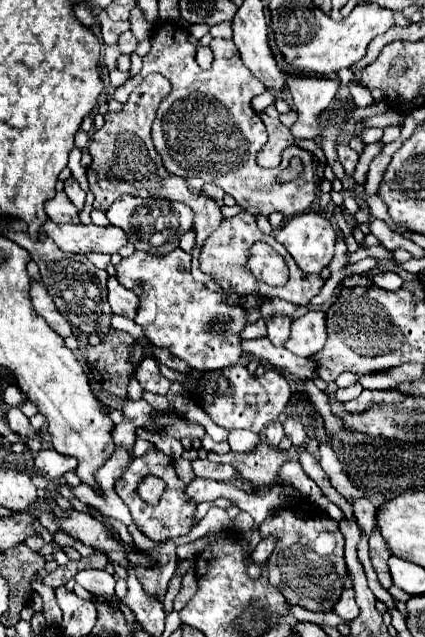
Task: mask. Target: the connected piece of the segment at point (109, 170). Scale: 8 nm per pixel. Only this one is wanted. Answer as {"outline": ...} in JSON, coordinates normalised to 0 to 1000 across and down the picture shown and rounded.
{"outline":[[[355,115],[351,121],[341,121],[341,130],[332,130],[304,152],[304,159],[294,162],[285,177],[252,177],[247,181],[247,196],[224,206],[214,228],[209,228],[209,240],[219,246],[214,262],[205,265],[205,281],[209,281],[209,294],[224,306],[224,328],[252,331],[261,325],[261,319],[275,312],[275,306],[318,306],[318,309],[379,309],[379,312],[398,312],[398,316],[426,316],[435,322],[445,322],[459,331],[459,385],[449,391],[449,432],[459,441],[487,444],[504,440],[501,433],[480,430],[468,424],[468,391],[482,381],[482,375],[515,356],[525,338],[515,331],[515,322],[482,309],[482,306],[459,306],[440,297],[435,281],[407,278],[402,272],[393,272],[393,265],[384,262],[379,246],[369,243],[360,224],[355,224],[355,196],[369,177],[369,165],[379,162],[379,155],[388,149],[398,149],[398,127],[388,121],[379,121],[374,115]]]}

